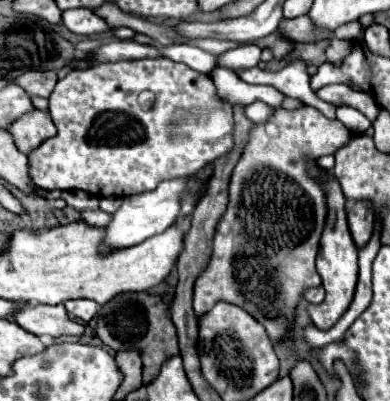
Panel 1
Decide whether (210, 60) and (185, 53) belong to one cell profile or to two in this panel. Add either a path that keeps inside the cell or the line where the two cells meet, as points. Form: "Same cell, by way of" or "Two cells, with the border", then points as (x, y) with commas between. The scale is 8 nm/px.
Same cell, by way of (198, 54)

